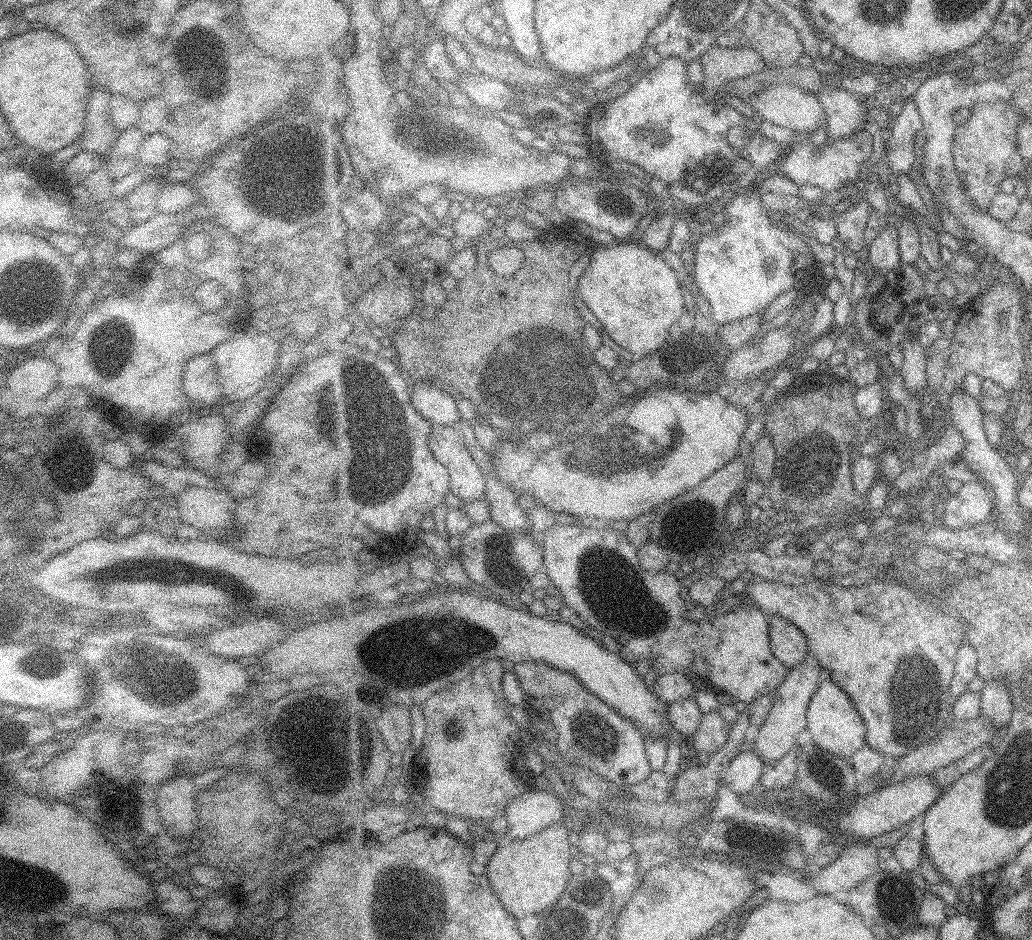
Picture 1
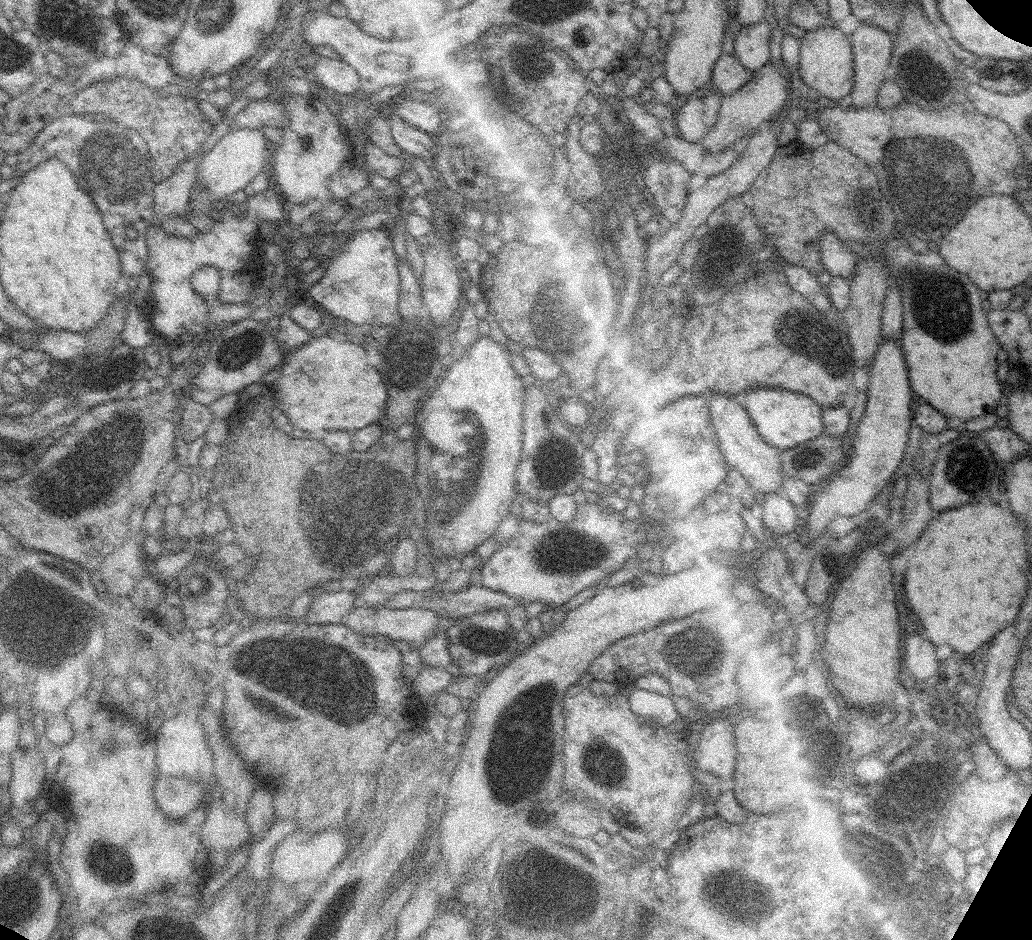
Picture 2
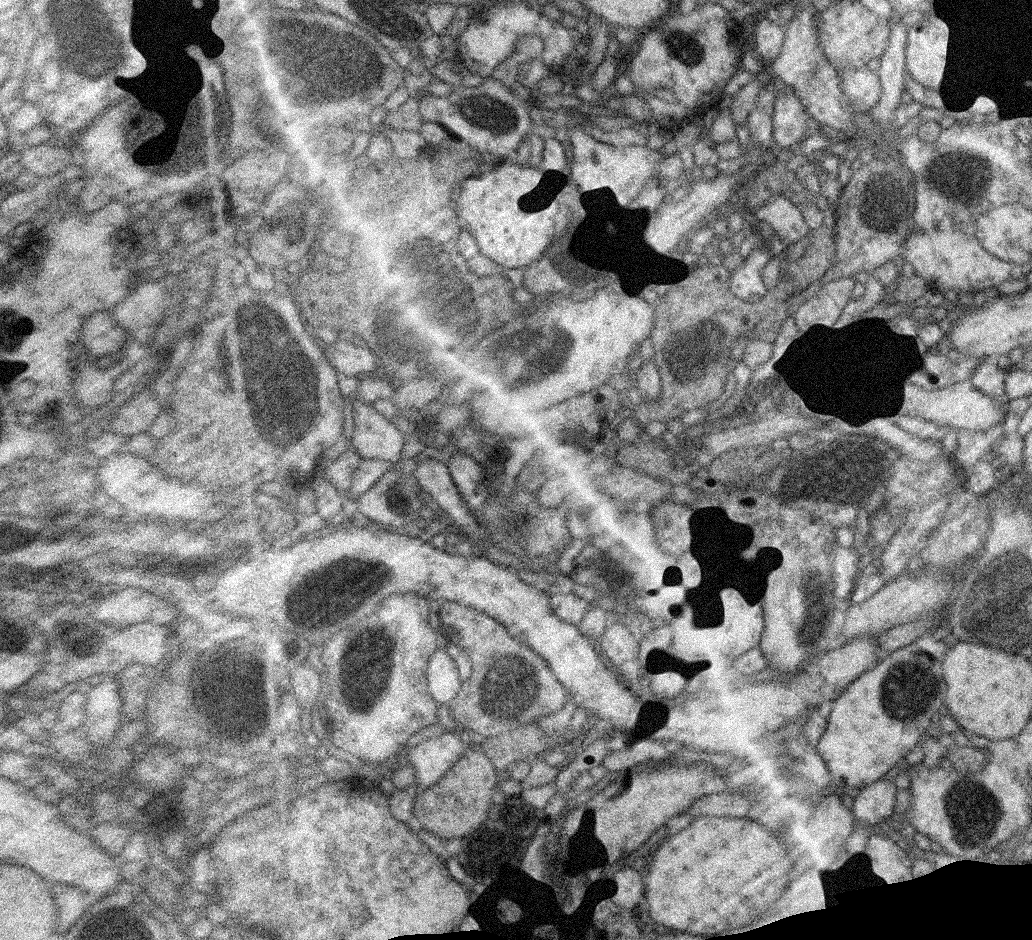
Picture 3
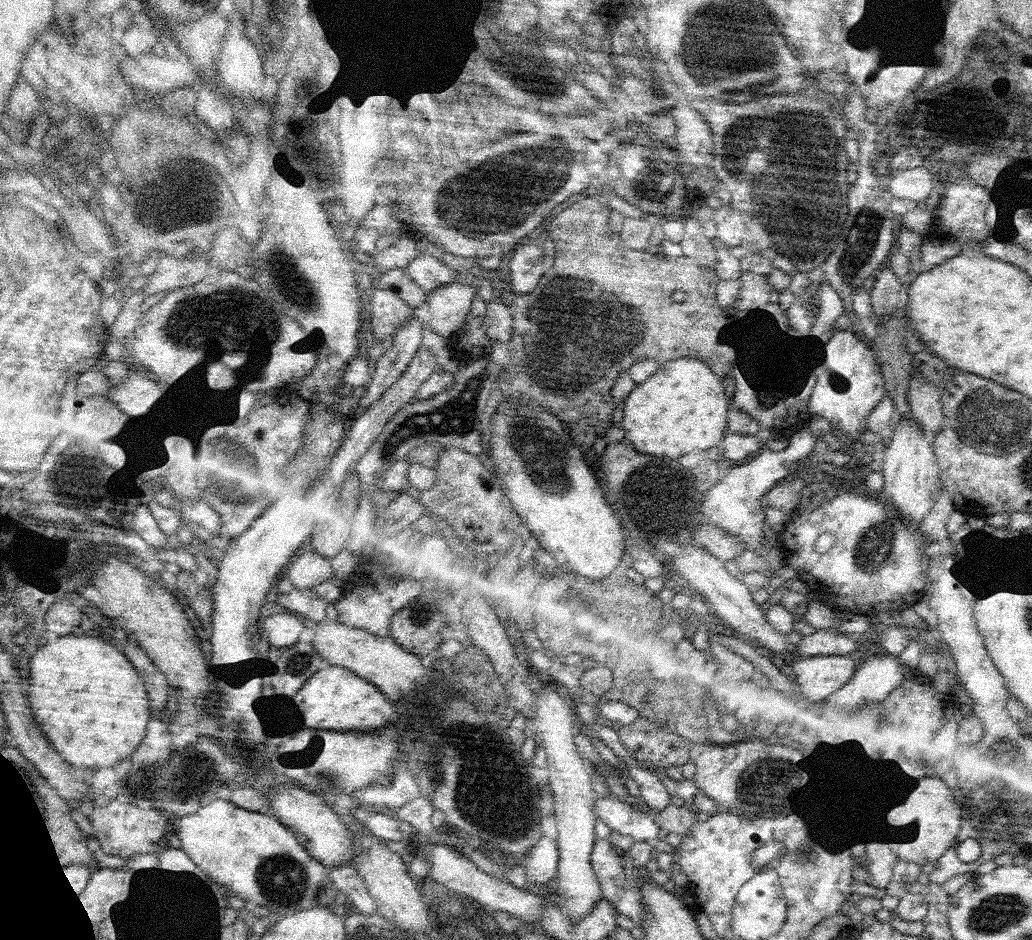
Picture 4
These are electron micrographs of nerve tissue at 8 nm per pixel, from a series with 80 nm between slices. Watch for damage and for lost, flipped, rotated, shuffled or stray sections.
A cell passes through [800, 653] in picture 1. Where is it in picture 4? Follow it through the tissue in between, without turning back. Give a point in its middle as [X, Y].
[417, 628]

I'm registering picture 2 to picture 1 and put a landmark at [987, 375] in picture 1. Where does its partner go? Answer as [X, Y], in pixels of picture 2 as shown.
[568, 107]

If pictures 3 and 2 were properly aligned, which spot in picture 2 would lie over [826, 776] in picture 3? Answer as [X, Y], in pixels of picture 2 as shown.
[969, 432]

